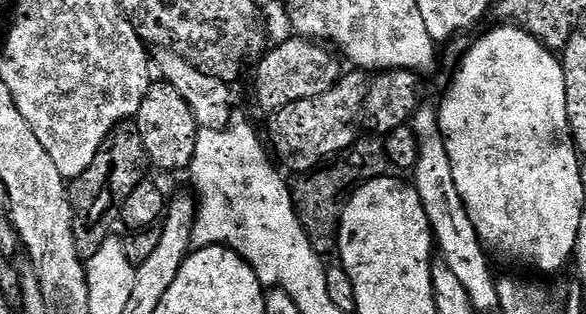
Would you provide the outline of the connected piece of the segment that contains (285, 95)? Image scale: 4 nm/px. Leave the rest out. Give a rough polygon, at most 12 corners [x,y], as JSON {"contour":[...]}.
{"contour":[[299,35],[269,48],[256,69],[267,111],[339,83],[335,52]]}

